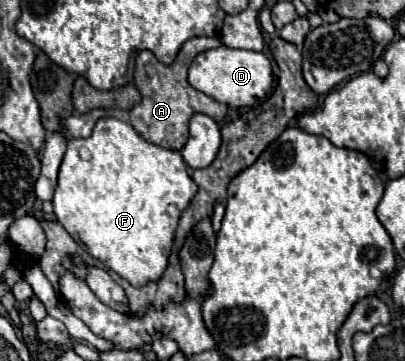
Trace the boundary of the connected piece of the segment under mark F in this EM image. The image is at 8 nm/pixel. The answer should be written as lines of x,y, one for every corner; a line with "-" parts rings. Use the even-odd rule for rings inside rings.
105,117
97,121
93,133
87,139
69,139
59,167
59,183
53,195
53,213
67,232
75,240
85,243
87,251
107,269
113,269
131,285
143,287
163,277
175,241
179,217
183,209
191,205
191,197
195,197
195,193
197,185
191,181
179,151
153,145
139,137
131,123

